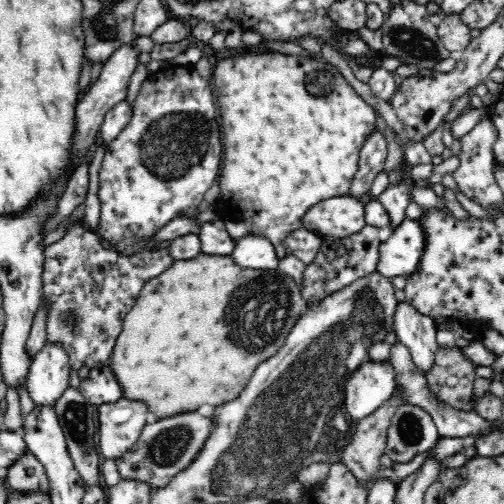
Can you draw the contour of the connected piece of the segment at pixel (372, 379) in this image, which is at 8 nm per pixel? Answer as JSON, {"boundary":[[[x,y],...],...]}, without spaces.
{"boundary":[[[388,362],[361,363],[345,387],[343,408],[351,421],[370,416],[395,394],[396,372]]]}

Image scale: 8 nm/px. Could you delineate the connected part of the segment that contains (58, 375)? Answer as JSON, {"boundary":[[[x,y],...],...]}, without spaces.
{"boundary":[[[46,342],[31,360],[26,390],[40,406],[55,406],[69,388],[71,366],[61,342]]]}

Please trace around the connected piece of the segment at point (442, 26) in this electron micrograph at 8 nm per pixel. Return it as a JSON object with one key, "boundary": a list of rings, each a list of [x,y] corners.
{"boundary":[[[456,14],[441,16],[437,19],[436,29],[444,47],[453,55],[459,55],[472,40],[471,28],[466,26]]]}

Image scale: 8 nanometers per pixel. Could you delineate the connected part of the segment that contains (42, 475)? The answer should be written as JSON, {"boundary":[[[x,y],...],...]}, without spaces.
{"boundary":[[[26,449],[12,466],[5,470],[7,484],[17,491],[40,489],[48,493],[49,480],[44,465],[36,459],[33,452]]]}

